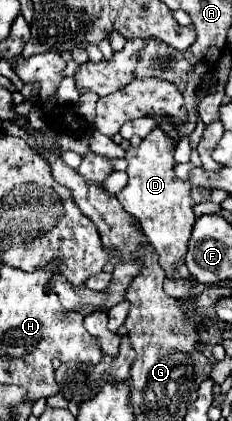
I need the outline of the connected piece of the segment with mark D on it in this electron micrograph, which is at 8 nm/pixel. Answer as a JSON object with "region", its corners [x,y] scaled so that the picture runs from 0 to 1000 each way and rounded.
{"region":[[[694,306],[651,311],[599,349],[565,349],[539,363],[547,382],[547,439],[504,458],[513,482],[547,506],[565,506],[616,539],[634,568],[685,601],[685,629],[711,639],[737,663],[823,663],[823,648],[797,629],[797,601],[815,563],[841,534],[832,477],[823,477],[823,435],[763,425],[746,406],[746,354],[754,340]]]}

